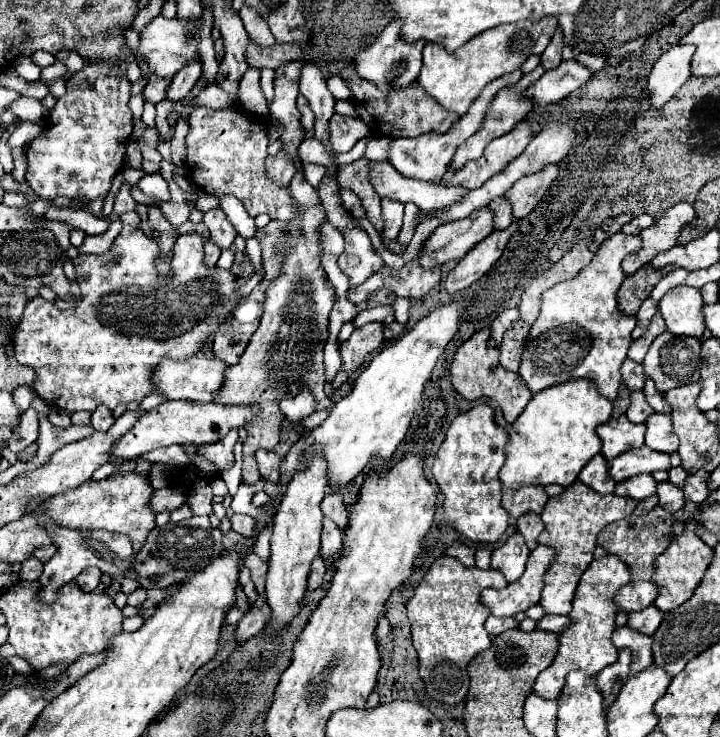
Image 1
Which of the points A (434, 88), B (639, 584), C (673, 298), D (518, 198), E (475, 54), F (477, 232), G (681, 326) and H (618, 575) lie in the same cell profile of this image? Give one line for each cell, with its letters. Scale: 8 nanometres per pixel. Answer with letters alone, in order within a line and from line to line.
A E
B
C G
D
F
H

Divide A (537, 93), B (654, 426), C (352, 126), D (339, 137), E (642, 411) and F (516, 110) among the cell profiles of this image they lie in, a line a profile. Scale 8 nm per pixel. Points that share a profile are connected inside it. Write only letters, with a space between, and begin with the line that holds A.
A
B
C D
E
F

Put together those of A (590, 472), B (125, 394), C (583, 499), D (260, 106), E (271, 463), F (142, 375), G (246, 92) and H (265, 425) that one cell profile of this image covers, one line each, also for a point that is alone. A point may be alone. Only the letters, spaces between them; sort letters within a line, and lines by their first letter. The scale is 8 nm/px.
A
B F
C
D G
E
H

